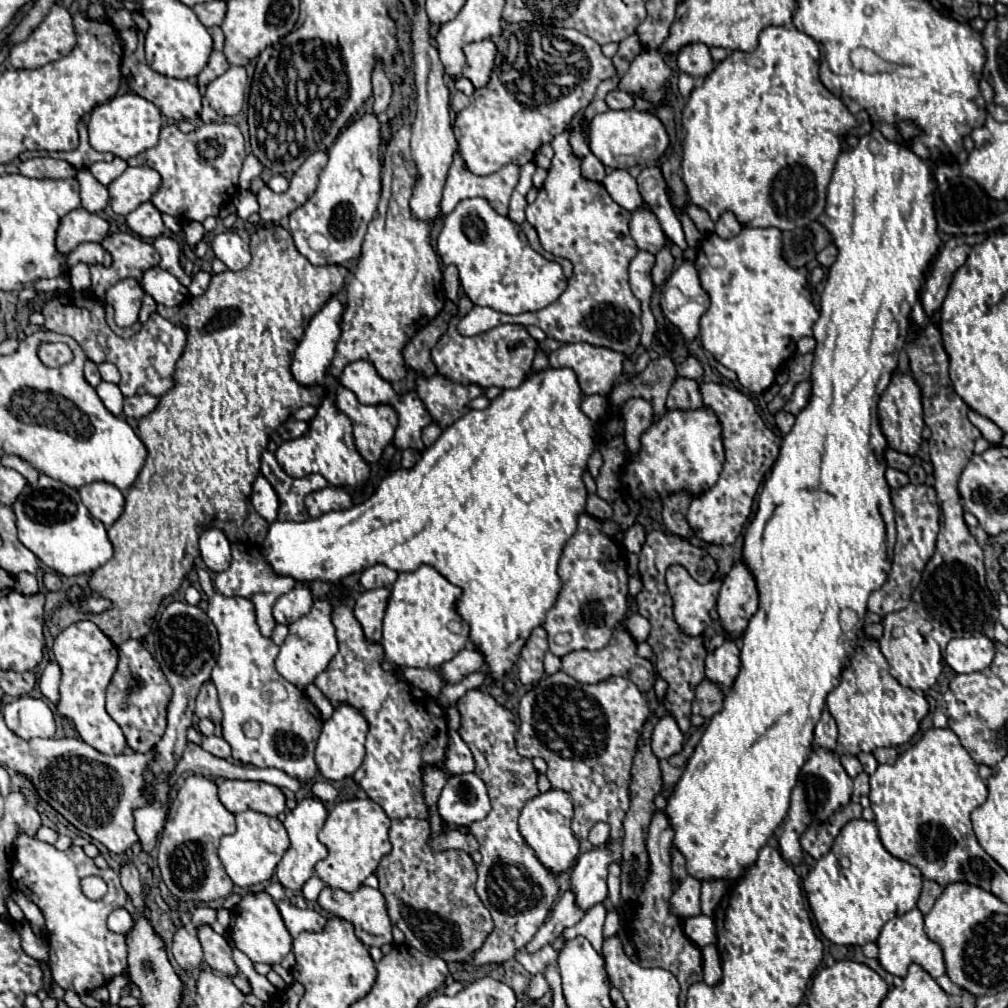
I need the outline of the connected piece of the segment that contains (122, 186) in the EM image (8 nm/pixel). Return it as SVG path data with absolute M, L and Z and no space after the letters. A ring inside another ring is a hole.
M128 167L108 187L110 205L114 213L128 215L138 205L150 201L160 185L162 177L158 171L150 167Z

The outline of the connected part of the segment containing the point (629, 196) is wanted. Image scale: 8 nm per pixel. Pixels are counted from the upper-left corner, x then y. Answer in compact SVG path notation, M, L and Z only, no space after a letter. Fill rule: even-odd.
M614 169L606 175L606 179L602 181L602 185L606 187L606 191L610 193L610 197L624 209L628 211L634 211L640 203L642 203L642 197L638 193L638 187L636 187L636 179L628 175L628 171L622 171L622 169Z

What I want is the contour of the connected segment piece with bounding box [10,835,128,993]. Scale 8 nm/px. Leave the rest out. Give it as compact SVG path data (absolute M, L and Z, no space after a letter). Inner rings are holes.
M20 835L14 843L12 857L12 887L34 901L44 919L50 941L50 971L56 985L76 993L90 993L96 987L108 985L114 977L126 973L126 943L124 935L112 933L106 927L106 917L114 907L126 903L126 891L120 885L120 875L112 869L98 869L82 847L58 851L56 847L38 841L36 837ZM100 875L108 883L108 893L100 901L90 901L80 891L80 879Z

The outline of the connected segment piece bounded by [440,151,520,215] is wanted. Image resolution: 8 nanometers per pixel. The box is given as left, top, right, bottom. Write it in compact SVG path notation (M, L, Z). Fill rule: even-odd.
M454 153L454 161L450 165L444 195L442 195L442 211L450 213L454 205L468 197L484 197L488 203L502 215L506 215L510 195L518 183L520 167L518 165L506 165L500 171L492 175L474 175L468 171L466 163L462 161L460 153Z

